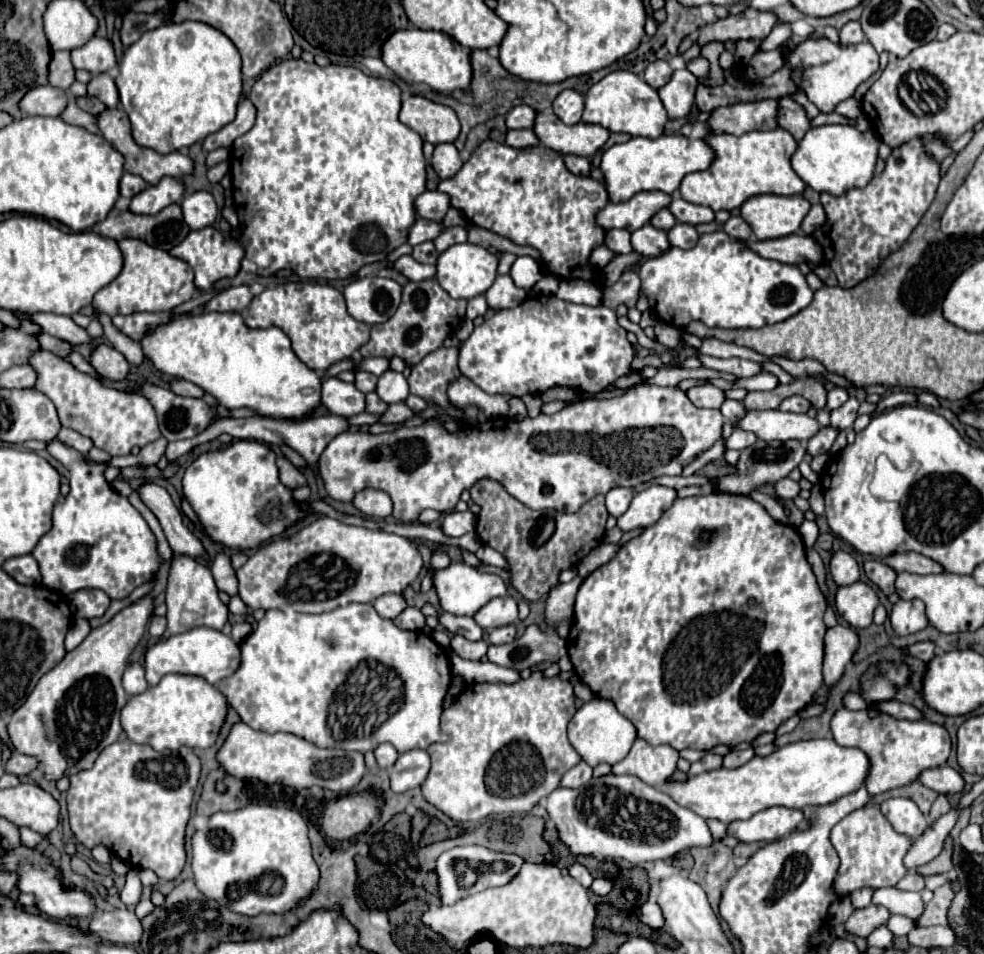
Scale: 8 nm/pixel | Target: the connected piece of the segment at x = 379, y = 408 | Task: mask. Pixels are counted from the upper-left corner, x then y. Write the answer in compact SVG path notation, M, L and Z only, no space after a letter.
M369 393L369 395L367 395L367 407L365 407L365 411L367 411L367 413L383 415L383 413L385 413L385 409L387 409L387 405L379 399L379 395L377 395L377 393Z

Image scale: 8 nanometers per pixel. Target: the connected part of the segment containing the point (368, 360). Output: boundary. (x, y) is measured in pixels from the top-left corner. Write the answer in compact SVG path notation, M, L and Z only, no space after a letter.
M355 357L355 371L369 371L373 375L381 375L389 369L389 361L385 357Z

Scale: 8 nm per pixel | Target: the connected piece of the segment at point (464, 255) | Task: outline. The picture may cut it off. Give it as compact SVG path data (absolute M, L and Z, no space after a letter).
M473 243L453 245L437 259L437 281L453 299L473 299L477 295L483 295L493 285L497 277L497 265L499 257L491 255L487 249L479 245Z

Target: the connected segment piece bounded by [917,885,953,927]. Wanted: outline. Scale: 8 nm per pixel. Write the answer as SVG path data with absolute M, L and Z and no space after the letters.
M943 885L935 889L935 897L925 905L923 915L919 917L921 927L931 927L931 925L947 925L947 911L953 901L953 891L951 885Z

